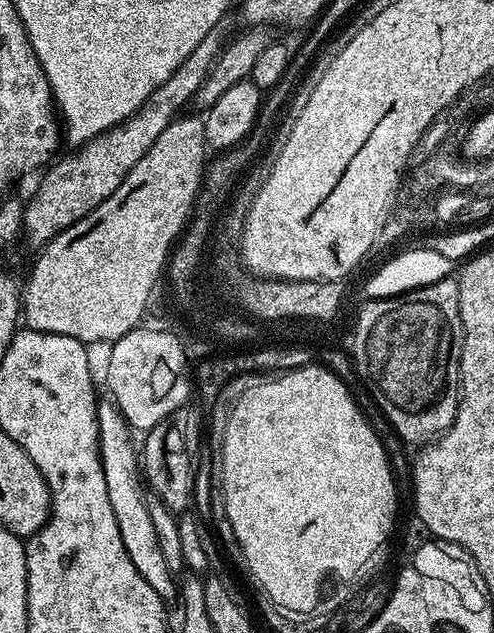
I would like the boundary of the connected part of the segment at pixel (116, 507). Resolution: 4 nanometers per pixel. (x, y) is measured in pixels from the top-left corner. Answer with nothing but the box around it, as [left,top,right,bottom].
[97,401,179,600]

